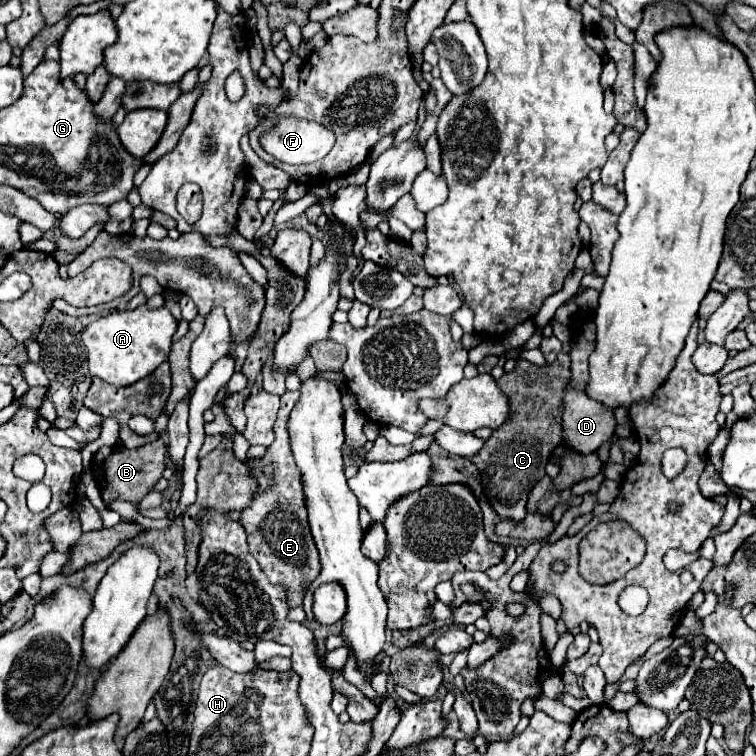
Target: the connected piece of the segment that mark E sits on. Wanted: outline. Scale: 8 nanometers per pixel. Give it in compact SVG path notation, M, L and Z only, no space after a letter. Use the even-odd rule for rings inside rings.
M299 390L285 392L281 396L281 408L275 422L275 442L267 448L265 458L251 460L251 474L259 482L259 490L253 496L253 502L241 512L241 524L247 532L247 542L251 554L259 560L263 572L275 584L285 584L289 588L289 606L301 606L305 586L309 586L321 570L319 552L315 548L313 536L309 532L307 508L303 502L303 488L299 468L295 468L295 458L291 456L289 434L287 434L287 416L299 398Z

